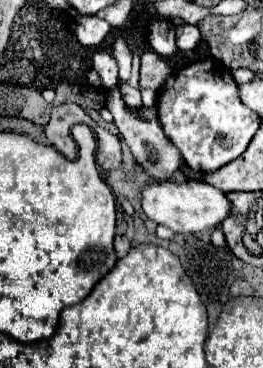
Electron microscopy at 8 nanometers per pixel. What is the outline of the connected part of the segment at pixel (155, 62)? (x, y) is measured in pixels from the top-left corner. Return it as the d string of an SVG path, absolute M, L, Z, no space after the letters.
M145 52L141 56L141 88L159 90L169 74L171 68L165 64L165 60L159 54Z

